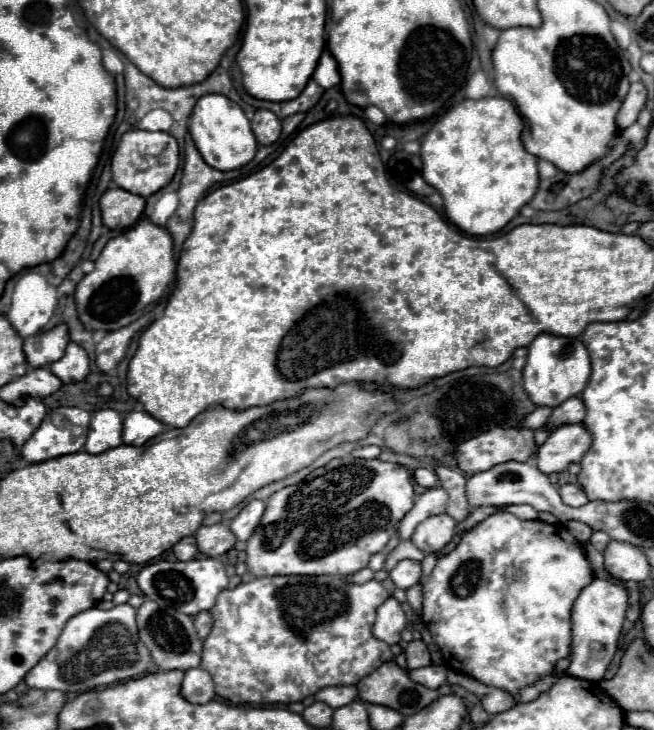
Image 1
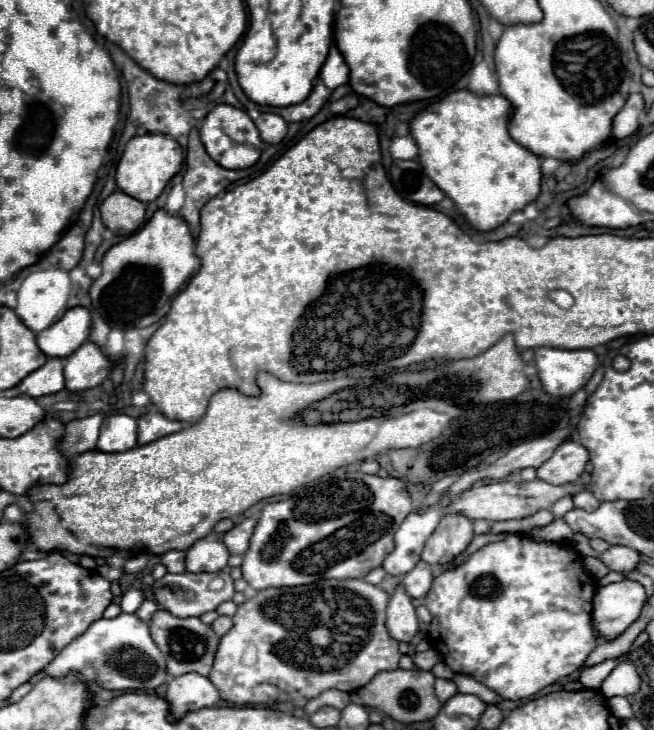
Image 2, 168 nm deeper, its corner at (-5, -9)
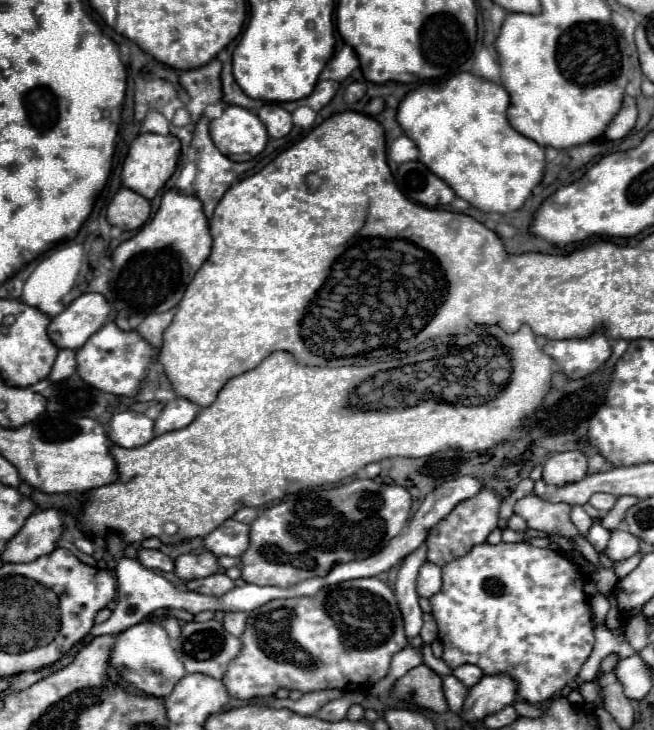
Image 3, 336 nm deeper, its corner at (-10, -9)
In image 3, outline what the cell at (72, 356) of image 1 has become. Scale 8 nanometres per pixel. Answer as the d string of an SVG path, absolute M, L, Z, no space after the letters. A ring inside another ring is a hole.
M105 323L79 351L77 351L77 375L95 389L133 397L139 383L145 379L149 357L153 349L135 331L119 331L115 323Z

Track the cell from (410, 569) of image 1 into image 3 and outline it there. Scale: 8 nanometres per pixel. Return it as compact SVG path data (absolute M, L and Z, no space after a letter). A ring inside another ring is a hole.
M423 563L417 577L417 593L421 597L433 597L441 589L441 567L435 563Z

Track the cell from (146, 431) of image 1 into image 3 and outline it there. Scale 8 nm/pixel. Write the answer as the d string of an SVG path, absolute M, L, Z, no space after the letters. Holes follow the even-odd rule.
M175 399L163 407L159 417L155 419L155 435L163 435L169 431L177 431L187 427L197 417L199 407L187 399Z

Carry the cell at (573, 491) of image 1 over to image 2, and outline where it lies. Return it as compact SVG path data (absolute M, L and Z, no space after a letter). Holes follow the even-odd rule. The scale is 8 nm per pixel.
M582 491L582 493L574 495L574 505L580 509L586 509L586 511L594 511L600 505L600 501L594 497L592 491Z

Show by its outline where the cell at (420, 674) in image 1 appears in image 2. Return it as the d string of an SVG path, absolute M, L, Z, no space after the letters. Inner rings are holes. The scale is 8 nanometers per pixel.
M436 679L434 691L436 691L436 695L438 695L438 701L440 701L440 703L446 703L446 701L456 693L456 685L454 685L454 681L450 681L450 679Z

